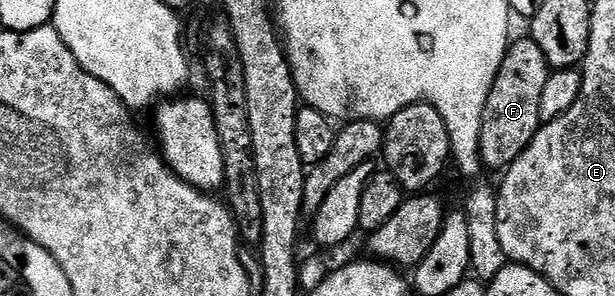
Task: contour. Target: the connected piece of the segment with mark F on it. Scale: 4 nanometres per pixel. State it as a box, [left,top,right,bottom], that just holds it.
[478,38,550,170]

